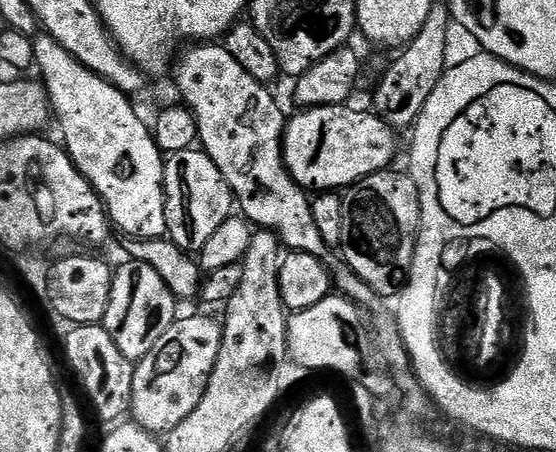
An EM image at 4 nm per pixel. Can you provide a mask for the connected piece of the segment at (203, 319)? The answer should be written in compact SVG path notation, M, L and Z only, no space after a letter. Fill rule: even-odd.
M184 316L175 319L168 334L148 350L143 360L134 364L129 415L155 434L171 432L200 406L200 398L204 398L208 378L212 378L220 354L221 323L210 316Z

